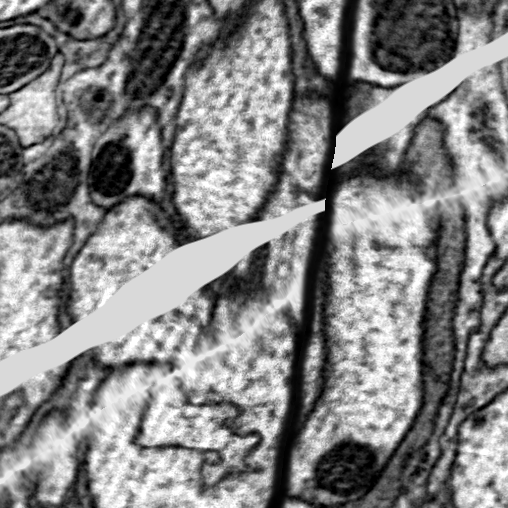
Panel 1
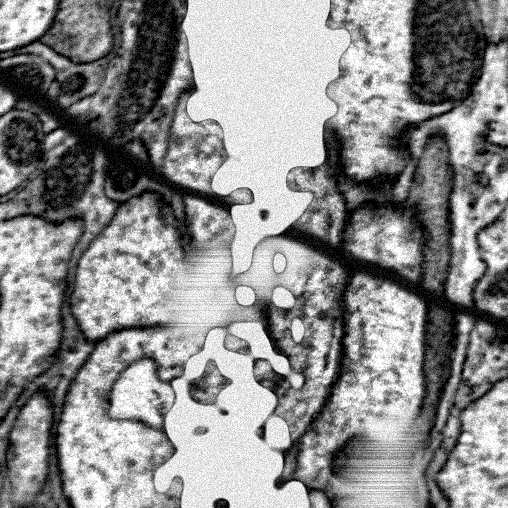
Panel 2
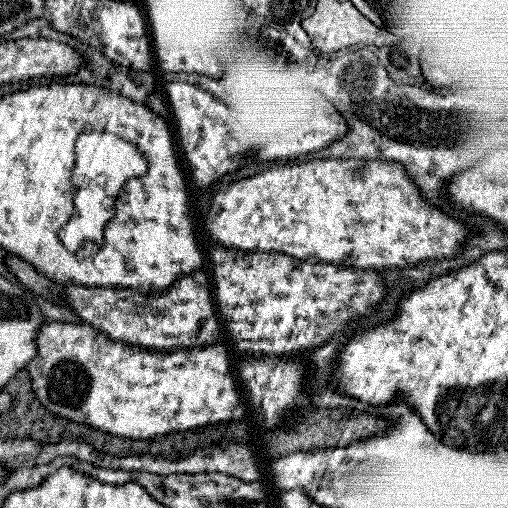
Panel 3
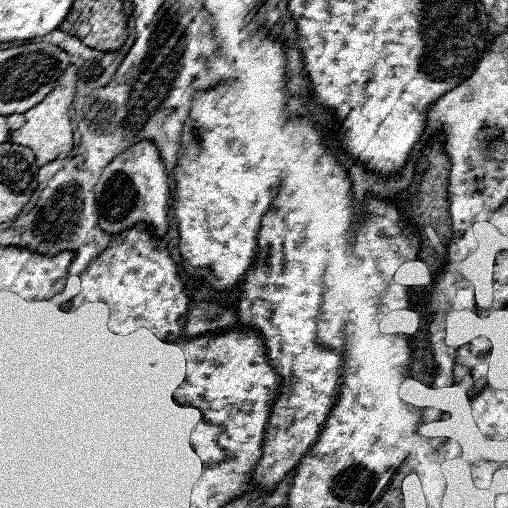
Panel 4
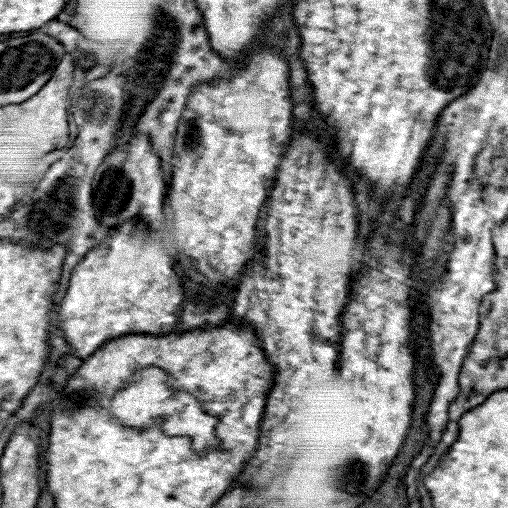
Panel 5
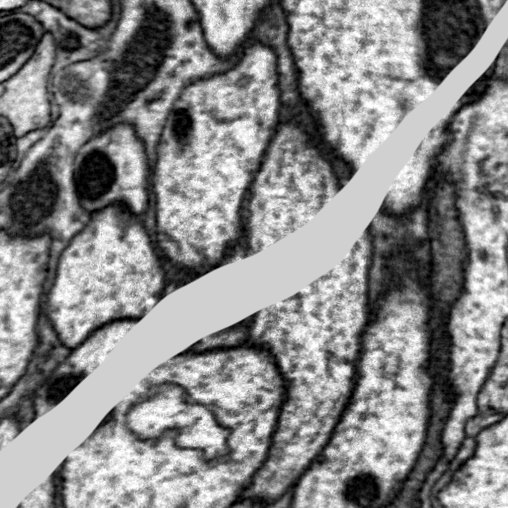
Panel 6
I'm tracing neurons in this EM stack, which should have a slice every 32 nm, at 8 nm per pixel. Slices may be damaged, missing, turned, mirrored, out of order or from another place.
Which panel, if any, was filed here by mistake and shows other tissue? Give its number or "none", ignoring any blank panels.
none

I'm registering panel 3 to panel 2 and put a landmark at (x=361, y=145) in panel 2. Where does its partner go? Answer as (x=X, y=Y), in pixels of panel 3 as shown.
(x=387, y=350)

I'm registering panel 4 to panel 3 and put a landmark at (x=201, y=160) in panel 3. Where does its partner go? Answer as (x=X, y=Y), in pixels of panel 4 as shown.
(x=155, y=275)

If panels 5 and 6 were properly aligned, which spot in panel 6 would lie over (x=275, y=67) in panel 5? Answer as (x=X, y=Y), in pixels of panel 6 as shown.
(x=265, y=57)

